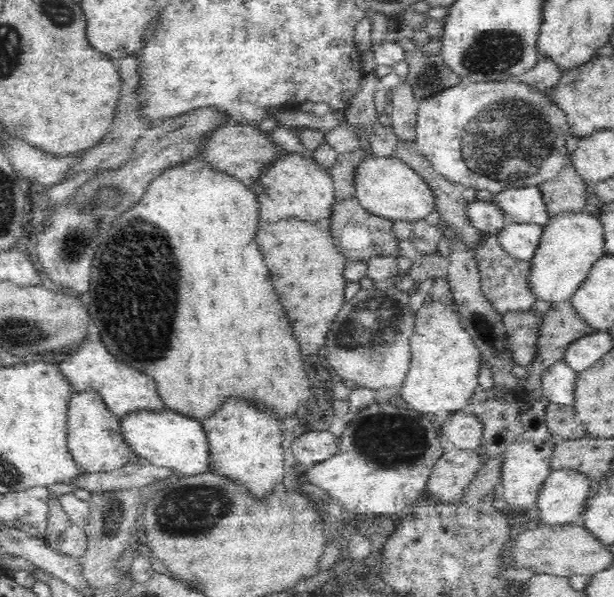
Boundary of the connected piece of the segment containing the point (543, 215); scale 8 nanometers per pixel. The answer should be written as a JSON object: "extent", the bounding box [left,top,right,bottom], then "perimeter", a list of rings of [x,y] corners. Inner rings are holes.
{"extent":[494,185,554,227],"perimeter":[[[540,185],[509,188],[496,193],[494,203],[498,203],[514,222],[539,224],[543,227],[554,217],[550,214],[544,191]]]}

